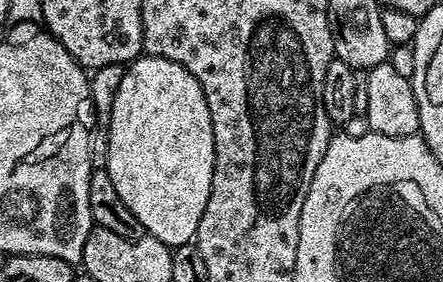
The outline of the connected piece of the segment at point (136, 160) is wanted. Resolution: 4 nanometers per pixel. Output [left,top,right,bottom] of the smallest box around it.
[103,54,213,250]

